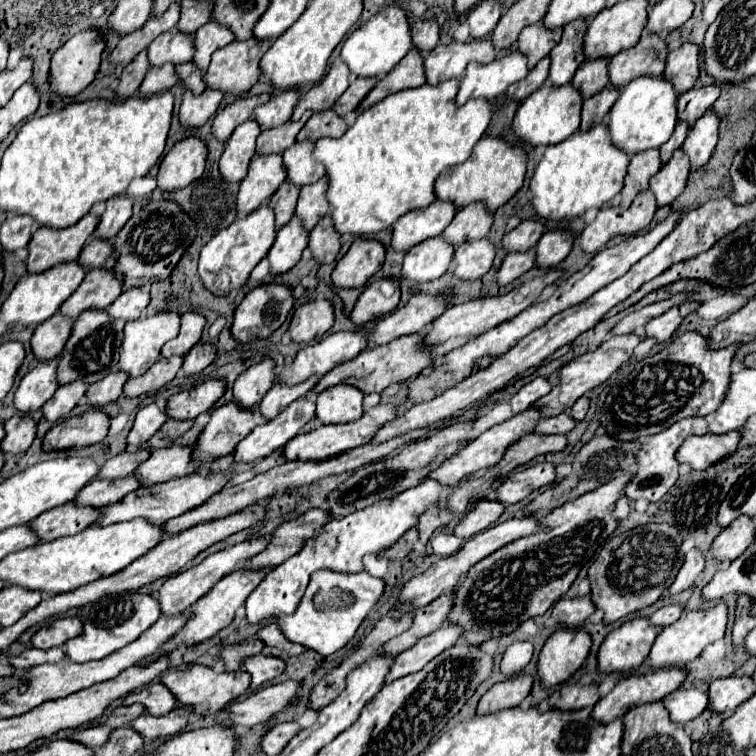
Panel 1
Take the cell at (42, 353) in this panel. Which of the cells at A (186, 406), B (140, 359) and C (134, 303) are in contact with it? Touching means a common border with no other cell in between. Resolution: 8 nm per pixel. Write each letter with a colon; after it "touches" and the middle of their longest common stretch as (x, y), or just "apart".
A: apart
B: apart
C: apart

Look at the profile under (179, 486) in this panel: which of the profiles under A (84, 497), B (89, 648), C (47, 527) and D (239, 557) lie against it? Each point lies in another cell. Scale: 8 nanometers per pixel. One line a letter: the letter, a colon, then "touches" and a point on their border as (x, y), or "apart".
A: touches (122, 498)
B: apart
C: touches (100, 516)
D: apart

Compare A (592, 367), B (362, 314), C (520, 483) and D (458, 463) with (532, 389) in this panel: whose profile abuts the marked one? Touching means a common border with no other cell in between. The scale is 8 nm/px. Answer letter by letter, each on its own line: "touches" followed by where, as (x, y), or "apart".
A: touches (547, 393)
B: apart
C: apart
D: touches (525, 410)

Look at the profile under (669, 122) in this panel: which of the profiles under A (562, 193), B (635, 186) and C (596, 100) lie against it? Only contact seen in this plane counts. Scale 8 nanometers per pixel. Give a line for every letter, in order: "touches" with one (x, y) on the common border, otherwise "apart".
A: touches (612, 140)
B: touches (644, 150)
C: touches (613, 105)

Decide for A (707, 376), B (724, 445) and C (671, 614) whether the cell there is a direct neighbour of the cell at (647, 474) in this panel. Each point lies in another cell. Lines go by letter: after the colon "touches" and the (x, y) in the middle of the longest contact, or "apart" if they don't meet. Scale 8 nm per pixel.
A: touches (673, 423)
B: touches (683, 441)
C: apart

